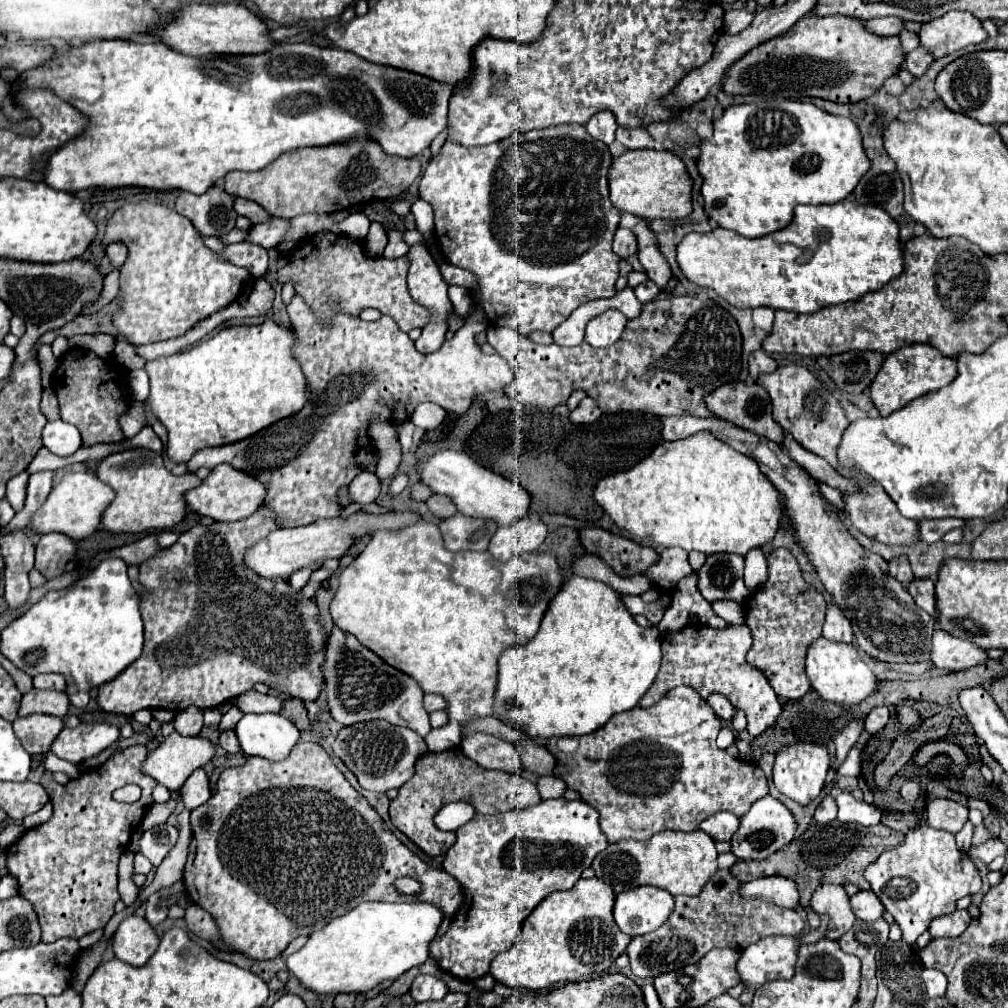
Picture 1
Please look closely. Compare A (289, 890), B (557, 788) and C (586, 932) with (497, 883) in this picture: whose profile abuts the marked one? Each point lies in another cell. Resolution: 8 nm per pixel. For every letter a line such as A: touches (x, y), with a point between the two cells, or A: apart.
A: touches (459, 886)
B: touches (552, 798)
C: touches (525, 919)

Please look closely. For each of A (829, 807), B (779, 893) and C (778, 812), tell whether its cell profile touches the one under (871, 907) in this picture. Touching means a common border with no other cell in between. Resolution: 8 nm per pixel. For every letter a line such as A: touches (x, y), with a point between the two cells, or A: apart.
A: apart
B: apart
C: apart

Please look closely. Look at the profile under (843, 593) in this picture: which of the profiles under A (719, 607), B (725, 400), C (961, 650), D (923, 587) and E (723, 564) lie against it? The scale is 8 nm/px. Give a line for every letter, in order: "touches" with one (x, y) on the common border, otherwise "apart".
A: apart
B: touches (750, 431)
C: touches (932, 644)
D: touches (917, 603)
E: apart

